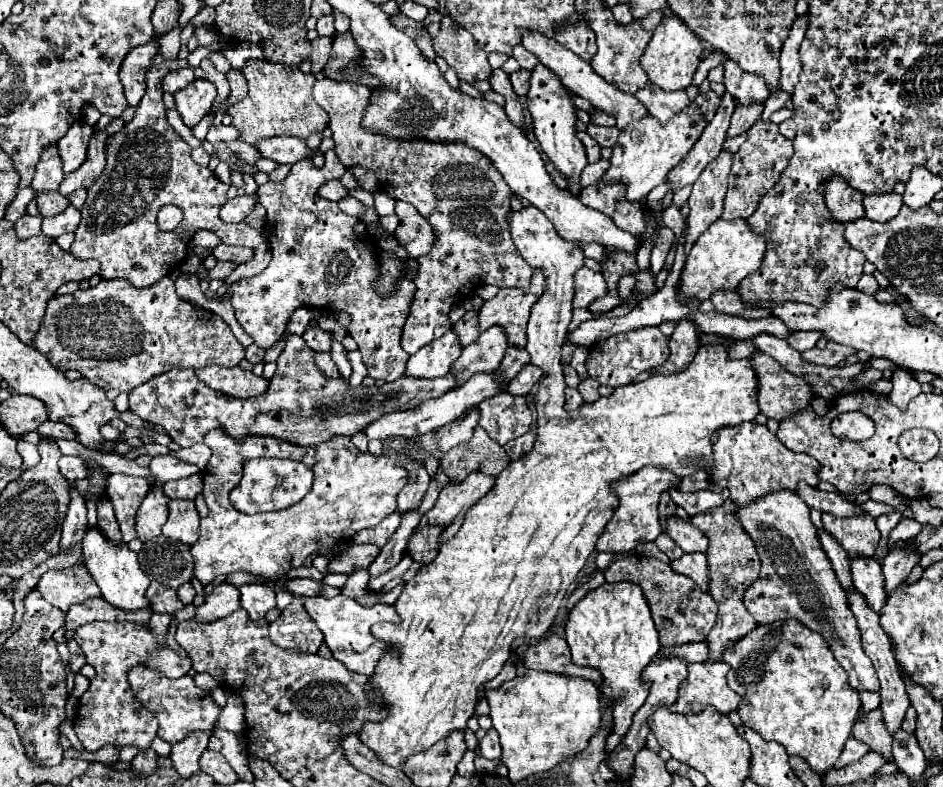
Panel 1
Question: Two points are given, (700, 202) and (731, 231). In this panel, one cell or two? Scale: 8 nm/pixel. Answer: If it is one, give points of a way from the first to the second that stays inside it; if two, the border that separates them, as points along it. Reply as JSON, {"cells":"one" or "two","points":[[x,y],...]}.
{"cells":"two","points":[[686,255],[691,251],[693,244],[699,239],[699,236],[715,220],[721,217]]}

